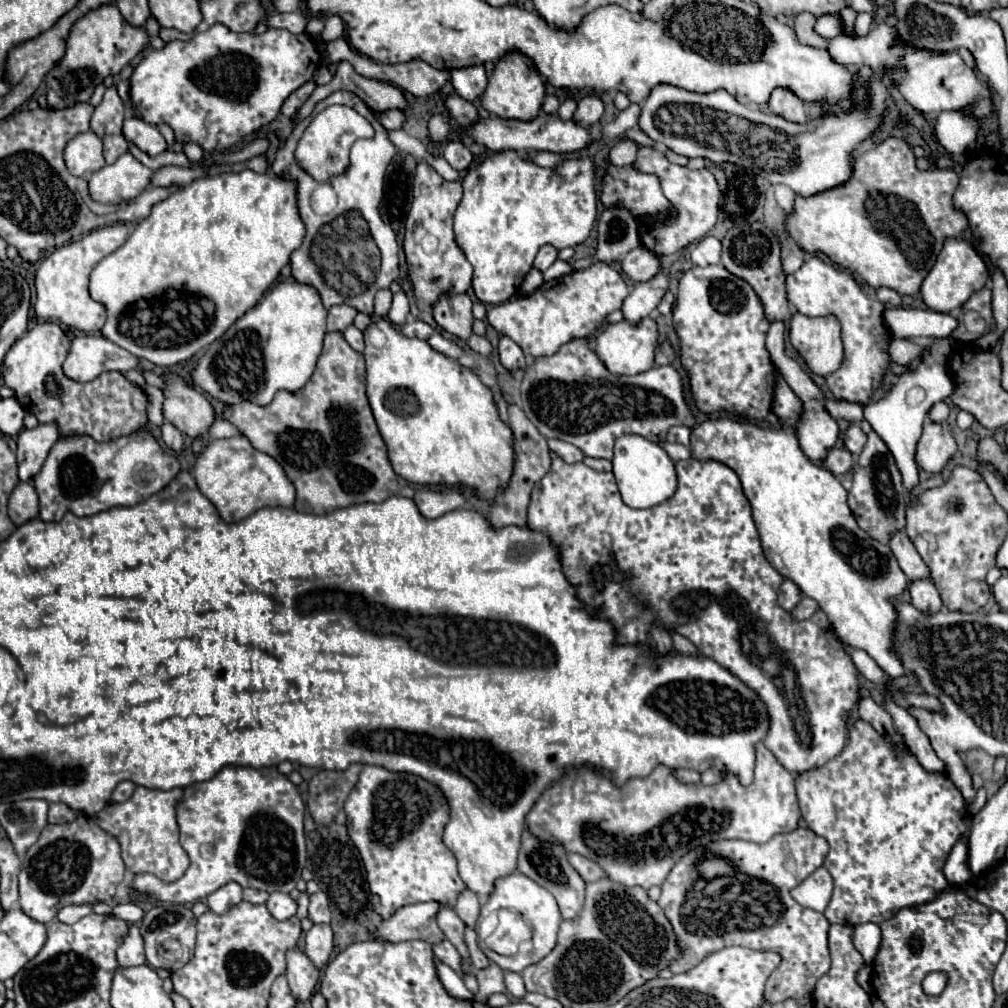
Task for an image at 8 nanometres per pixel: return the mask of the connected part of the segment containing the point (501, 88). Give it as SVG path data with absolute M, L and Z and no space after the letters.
M508 52L496 64L488 78L488 86L482 94L482 106L496 116L514 120L532 120L538 116L544 102L544 82L536 70L536 64L522 52Z

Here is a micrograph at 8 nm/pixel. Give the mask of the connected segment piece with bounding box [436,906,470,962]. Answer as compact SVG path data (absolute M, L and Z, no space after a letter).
M440 908L438 914L436 914L436 920L438 920L438 926L440 930L444 932L444 936L458 948L460 956L470 962L468 958L468 948L464 944L464 922L458 918L458 914L452 910L452 908Z

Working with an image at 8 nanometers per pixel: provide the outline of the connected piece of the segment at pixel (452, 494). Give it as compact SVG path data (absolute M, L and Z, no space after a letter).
M418 490L416 496L414 496L414 502L418 504L420 512L426 518L432 520L432 518L438 518L438 516L442 516L446 512L462 508L466 504L466 498L458 490L446 490L446 492Z

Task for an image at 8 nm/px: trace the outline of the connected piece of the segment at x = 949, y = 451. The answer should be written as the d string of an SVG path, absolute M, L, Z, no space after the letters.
M926 422L922 436L916 444L916 464L920 468L924 468L930 474L940 472L946 462L952 458L952 454L956 452L956 442L952 438L952 434L936 422Z

